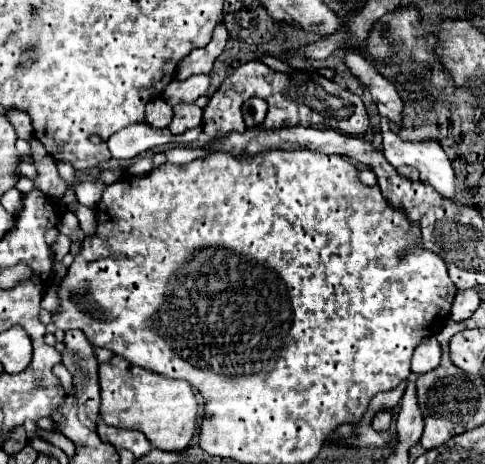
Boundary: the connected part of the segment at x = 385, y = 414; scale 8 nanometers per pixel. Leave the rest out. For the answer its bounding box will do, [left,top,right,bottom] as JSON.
[372,411,392,431]

